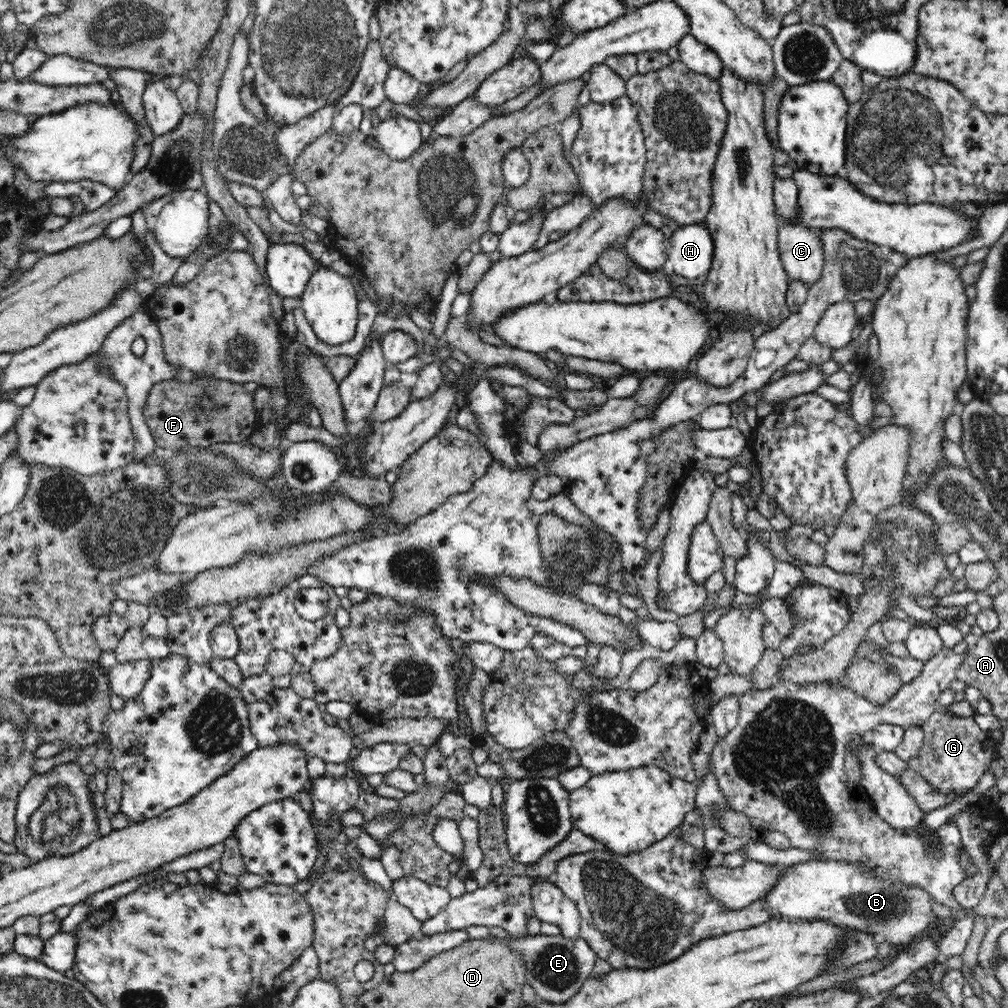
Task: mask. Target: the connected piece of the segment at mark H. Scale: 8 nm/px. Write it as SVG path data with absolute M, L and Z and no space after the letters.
M684 225L674 228L667 247L667 268L684 278L699 278L712 266L714 245L707 227Z

